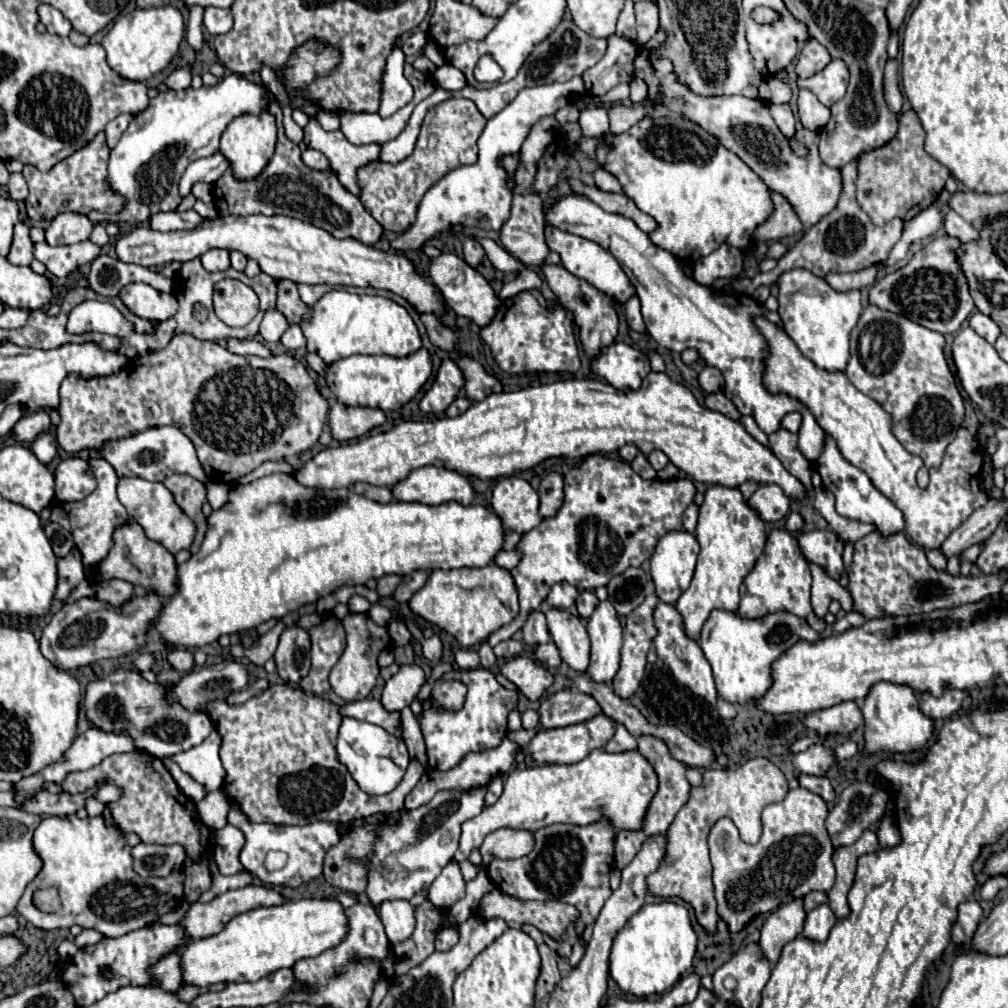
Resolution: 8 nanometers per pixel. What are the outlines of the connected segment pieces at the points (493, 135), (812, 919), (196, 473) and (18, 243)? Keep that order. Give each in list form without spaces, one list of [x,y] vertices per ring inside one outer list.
[[[574,77],[566,83],[552,83],[552,85],[538,85],[538,87],[526,87],[522,89],[512,103],[508,103],[498,115],[488,119],[480,139],[478,139],[478,161],[474,165],[458,167],[444,175],[436,185],[432,185],[420,207],[418,207],[418,219],[416,223],[402,233],[398,239],[392,241],[392,247],[396,251],[408,251],[408,249],[420,249],[424,241],[432,239],[436,233],[446,231],[450,225],[464,225],[466,233],[472,233],[474,237],[486,237],[492,233],[498,233],[510,217],[510,203],[512,203],[512,191],[508,189],[510,175],[500,165],[500,159],[504,155],[514,155],[520,151],[530,127],[546,115],[554,115],[560,107],[566,103],[574,103],[584,95],[584,83],[580,77]]]
[[[824,903],[816,909],[812,909],[806,915],[806,923],[804,923],[804,937],[812,939],[812,941],[826,941],[830,929],[836,923],[836,915],[832,913],[832,909]]]
[[[150,427],[134,437],[106,443],[100,451],[98,449],[80,451],[78,457],[86,459],[86,461],[94,459],[94,457],[104,457],[106,461],[110,461],[114,465],[114,469],[120,477],[142,477],[146,481],[164,481],[172,473],[188,473],[188,475],[200,479],[202,483],[208,481],[204,475],[204,469],[198,461],[192,441],[184,433],[180,433],[180,429],[176,429],[176,427]]]
[[[16,223],[14,227],[14,241],[10,247],[10,253],[6,257],[14,265],[30,265],[34,255],[32,255],[32,241],[28,237],[28,227],[24,223]]]

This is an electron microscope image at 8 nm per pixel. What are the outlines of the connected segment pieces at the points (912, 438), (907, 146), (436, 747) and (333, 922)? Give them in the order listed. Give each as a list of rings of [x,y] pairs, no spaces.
[[[868,305],[850,335],[850,361],[846,375],[852,385],[878,401],[894,421],[898,441],[922,457],[928,469],[938,467],[948,443],[964,419],[964,401],[944,357],[944,337],[922,325]]]
[[[900,113],[898,121],[898,135],[890,143],[864,153],[858,161],[858,203],[870,215],[874,225],[884,225],[892,217],[910,221],[938,199],[946,179],[950,177],[950,171],[926,153],[924,129],[916,113]]]
[[[452,669],[442,675],[442,679],[458,679],[466,683],[468,695],[462,711],[438,711],[434,707],[424,709],[420,719],[420,729],[428,749],[428,765],[436,771],[454,769],[468,753],[480,753],[494,749],[508,735],[508,713],[518,707],[518,691],[510,691],[502,687],[494,675],[484,669]]]
[[[298,899],[274,907],[246,911],[234,917],[218,935],[190,941],[182,951],[184,983],[212,985],[232,981],[258,981],[298,959],[318,957],[348,937],[346,909],[336,899]]]

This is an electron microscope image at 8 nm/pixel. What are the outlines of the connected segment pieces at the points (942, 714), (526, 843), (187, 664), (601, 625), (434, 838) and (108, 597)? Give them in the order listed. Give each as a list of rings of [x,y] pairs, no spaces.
[[[946,687],[942,697],[934,697],[928,691],[920,693],[920,701],[922,701],[922,713],[930,719],[948,719],[954,713],[960,711],[960,703],[968,693],[962,689],[952,689]]]
[[[498,829],[484,839],[480,847],[482,861],[488,865],[494,857],[498,859],[524,857],[532,851],[532,837],[534,833],[528,833],[526,829]]]
[[[174,649],[174,651],[168,655],[168,661],[170,661],[170,665],[172,665],[176,671],[180,671],[180,673],[190,673],[190,671],[196,667],[192,653],[186,651],[186,649]]]
[[[610,601],[598,603],[588,619],[588,635],[592,643],[590,651],[590,679],[600,683],[610,683],[620,667],[620,649],[624,639],[624,629],[618,621],[616,609]]]
[[[488,785],[468,791],[440,791],[430,803],[414,811],[404,809],[400,813],[400,823],[382,825],[370,861],[366,889],[370,901],[380,905],[386,899],[412,899],[420,889],[430,885],[440,875],[444,865],[452,861],[460,841],[460,825],[484,809],[486,791]]]
[[[108,579],[108,581],[98,583],[98,587],[96,587],[96,597],[100,601],[106,601],[106,603],[114,605],[114,607],[128,601],[132,597],[132,593],[134,593],[132,583],[122,581],[122,579]]]

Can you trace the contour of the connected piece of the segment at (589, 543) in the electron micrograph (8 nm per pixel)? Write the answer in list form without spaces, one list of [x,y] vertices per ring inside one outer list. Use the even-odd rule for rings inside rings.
[[[588,455],[578,467],[574,467],[566,477],[564,477],[564,505],[556,513],[556,517],[542,519],[542,523],[528,531],[518,549],[522,553],[522,561],[518,563],[516,569],[512,569],[512,577],[518,587],[520,595],[520,613],[518,617],[502,627],[500,631],[493,633],[488,643],[493,648],[500,641],[510,639],[518,629],[522,629],[526,617],[530,611],[538,609],[540,603],[546,599],[548,589],[554,583],[568,581],[576,589],[588,589],[594,591],[600,585],[608,585],[608,581],[628,567],[640,567],[650,555],[652,549],[656,547],[656,541],[666,533],[674,529],[682,529],[682,515],[684,509],[694,501],[694,485],[690,479],[672,479],[672,481],[662,481],[662,479],[652,479],[644,481],[638,477],[628,463],[622,459],[610,459],[606,455]]]

